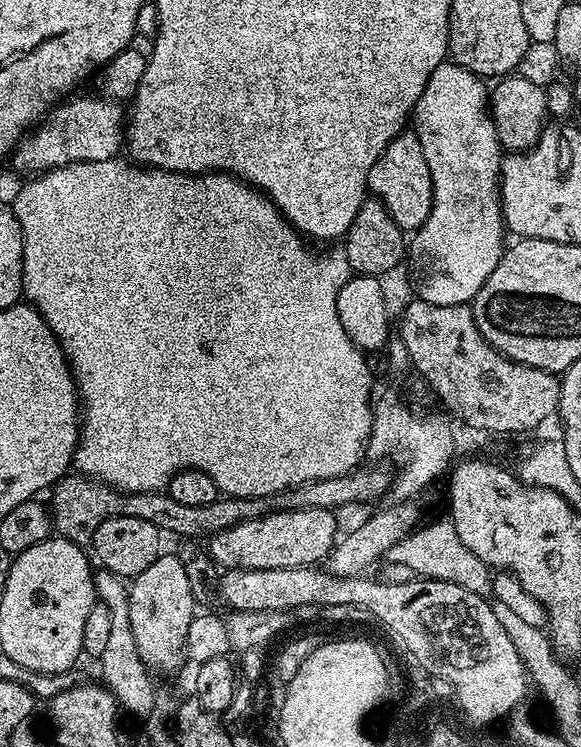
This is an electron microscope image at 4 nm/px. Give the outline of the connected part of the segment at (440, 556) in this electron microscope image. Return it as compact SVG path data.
M451 522L444 524L428 524L417 527L402 542L398 542L386 553L386 560L392 564L401 564L409 568L409 573L429 580L445 580L454 582L474 594L487 597L492 587L493 573L488 565L478 559L472 551L458 538L458 530L454 530Z

